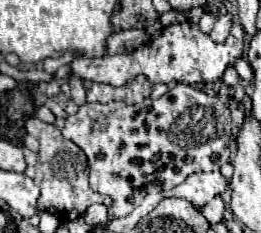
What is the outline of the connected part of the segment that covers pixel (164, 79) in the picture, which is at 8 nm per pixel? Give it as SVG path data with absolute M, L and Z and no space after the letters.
M239 22L233 24L227 42L215 44L207 34L199 30L197 24L173 24L163 30L163 34L129 54L103 56L103 58L75 58L71 62L73 74L83 80L103 82L111 86L123 86L133 76L145 74L153 84L171 84L171 82L215 82L221 80L227 64L235 64L235 60L243 54L243 26Z

